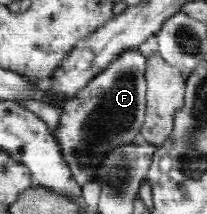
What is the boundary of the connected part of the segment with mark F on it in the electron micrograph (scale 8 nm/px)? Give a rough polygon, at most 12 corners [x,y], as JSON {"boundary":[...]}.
{"boundary":[[125,49],[52,131],[79,186],[144,124],[146,57]]}

